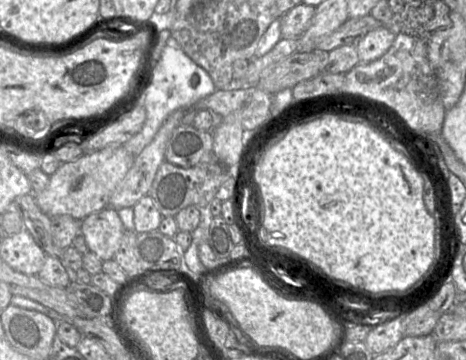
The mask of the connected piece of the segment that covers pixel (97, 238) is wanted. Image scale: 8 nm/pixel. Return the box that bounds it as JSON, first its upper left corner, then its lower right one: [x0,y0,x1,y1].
[80,206,125,261]

